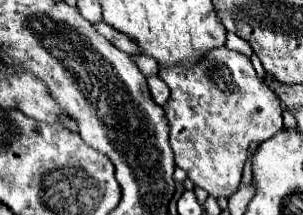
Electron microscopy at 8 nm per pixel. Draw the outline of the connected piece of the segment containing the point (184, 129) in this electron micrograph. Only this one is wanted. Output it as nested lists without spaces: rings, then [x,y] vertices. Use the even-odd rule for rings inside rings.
[[[225,46],[211,50],[195,68],[163,68],[159,76],[171,88],[163,110],[169,120],[175,166],[183,168],[209,196],[229,198],[239,188],[249,146],[269,140],[283,128],[279,98],[257,76],[245,54]]]

